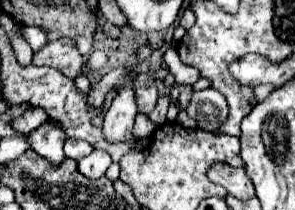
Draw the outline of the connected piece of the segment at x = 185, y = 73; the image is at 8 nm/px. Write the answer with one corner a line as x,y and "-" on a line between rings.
170,47
164,54
168,71
174,76
175,82
192,86
200,78
199,71
182,63
176,47

